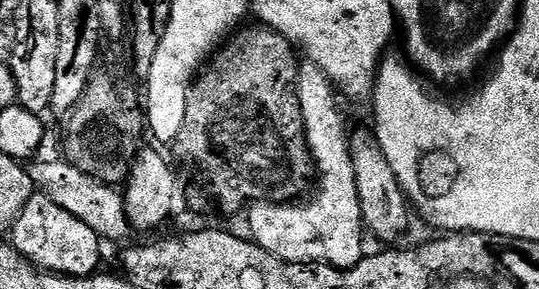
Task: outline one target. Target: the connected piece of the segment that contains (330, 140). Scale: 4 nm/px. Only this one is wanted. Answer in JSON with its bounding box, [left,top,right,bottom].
[246,62,366,268]

